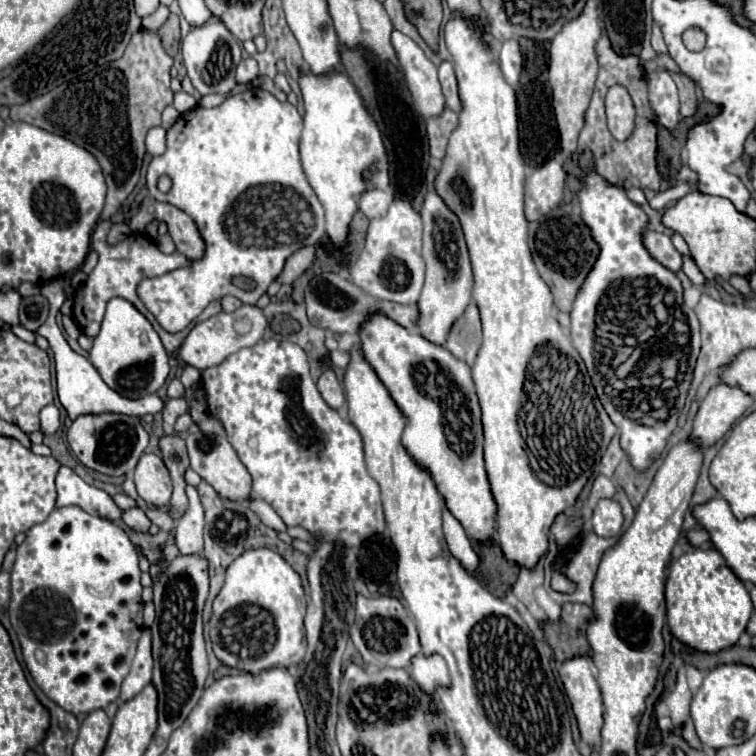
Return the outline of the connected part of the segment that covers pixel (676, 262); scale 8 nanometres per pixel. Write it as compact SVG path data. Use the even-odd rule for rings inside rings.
M646 231L644 233L644 245L648 247L648 251L652 251L652 257L658 259L670 271L676 273L682 269L682 255L674 249L668 235L662 235L656 231Z

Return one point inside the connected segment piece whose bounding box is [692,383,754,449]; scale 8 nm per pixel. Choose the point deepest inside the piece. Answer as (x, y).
(724, 405)

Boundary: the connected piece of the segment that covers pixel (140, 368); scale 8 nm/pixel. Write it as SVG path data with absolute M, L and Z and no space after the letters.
M112 297L108 301L100 333L94 337L94 345L90 349L90 361L108 387L134 399L144 397L146 393L156 393L170 373L168 353L158 333L150 321L122 297Z

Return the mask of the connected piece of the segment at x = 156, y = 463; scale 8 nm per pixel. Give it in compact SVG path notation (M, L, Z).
M142 455L136 471L134 471L134 483L138 489L138 495L156 507L162 507L168 503L172 495L172 481L168 475L168 469L164 467L164 461L158 455Z

